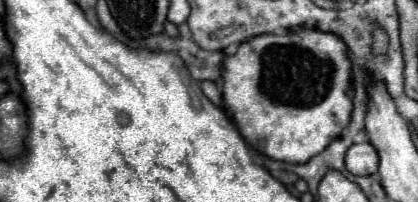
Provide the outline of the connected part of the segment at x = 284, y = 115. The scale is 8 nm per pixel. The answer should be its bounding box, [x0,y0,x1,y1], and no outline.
[222,30,352,164]

